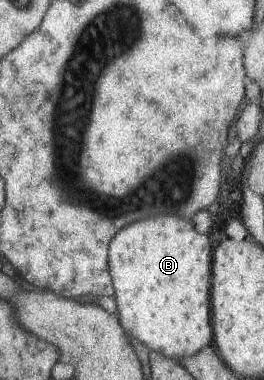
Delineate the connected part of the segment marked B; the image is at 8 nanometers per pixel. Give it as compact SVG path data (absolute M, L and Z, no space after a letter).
M155 215L149 218L139 219L135 222L131 222L129 226L123 226L115 236L113 240L109 242L109 250L107 250L107 270L111 277L113 284L113 294L116 304L116 312L119 324L124 330L124 333L129 336L130 339L135 339L137 342L141 342L143 346L147 346L149 351L155 351L163 354L163 356L180 360L183 357L191 356L198 350L201 350L204 346L210 344L212 340L212 326L210 323L210 278L211 278L211 246L209 244L209 236L207 233L199 234L193 228L191 222L187 222L181 216L175 215Z

